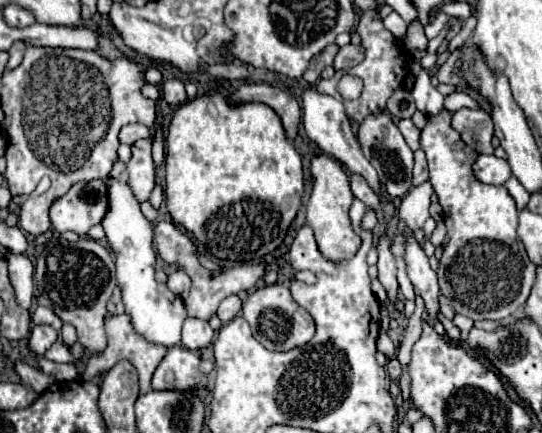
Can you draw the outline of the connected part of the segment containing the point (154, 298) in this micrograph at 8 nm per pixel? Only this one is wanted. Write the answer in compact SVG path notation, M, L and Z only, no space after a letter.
M105 179L107 185L107 217L101 225L107 235L107 243L117 257L117 281L123 291L125 311L133 319L133 327L151 343L165 347L181 345L181 325L187 319L183 299L171 293L165 285L155 281L155 251L153 251L153 225L143 217L139 201L131 193L131 187L123 179Z

